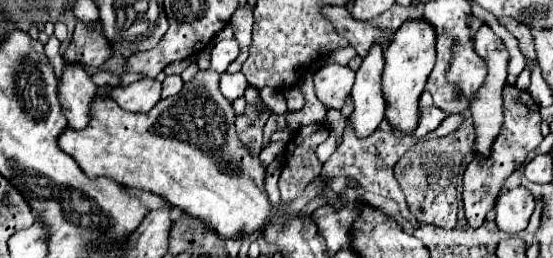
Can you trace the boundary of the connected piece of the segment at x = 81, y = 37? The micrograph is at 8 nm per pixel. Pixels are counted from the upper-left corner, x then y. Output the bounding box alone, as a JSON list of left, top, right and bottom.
[63,22,111,68]

